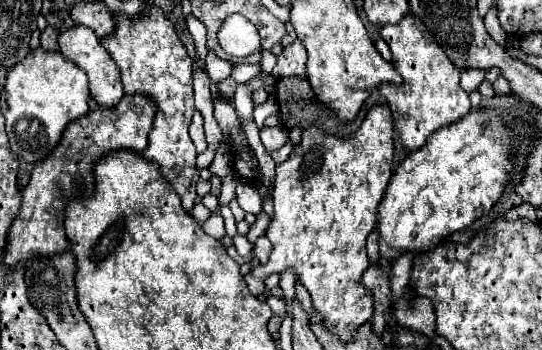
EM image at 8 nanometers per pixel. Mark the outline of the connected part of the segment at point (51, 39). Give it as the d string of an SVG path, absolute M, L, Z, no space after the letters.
M46 27L40 35L40 45L46 49L46 51L54 51L58 49L58 31L54 27Z

